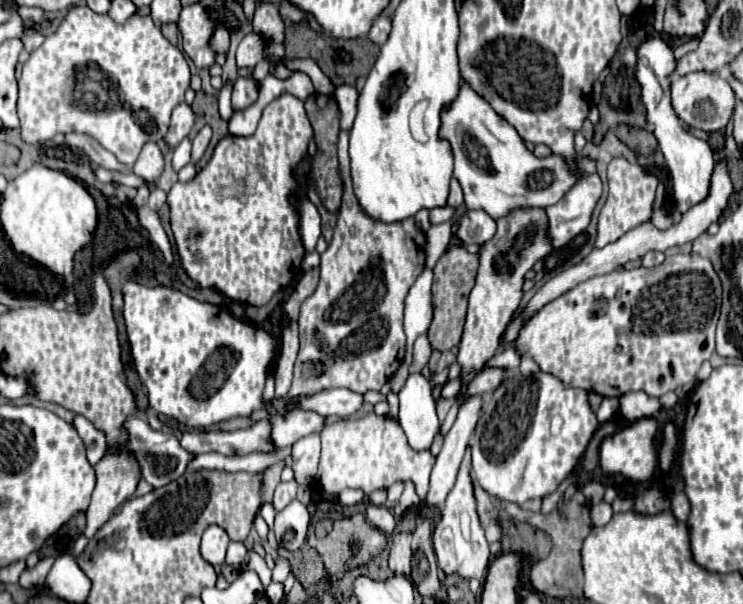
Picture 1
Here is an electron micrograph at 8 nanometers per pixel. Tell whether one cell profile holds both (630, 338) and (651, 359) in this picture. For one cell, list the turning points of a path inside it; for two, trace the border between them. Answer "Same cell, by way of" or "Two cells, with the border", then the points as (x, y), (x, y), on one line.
Same cell, by way of (642, 357)

